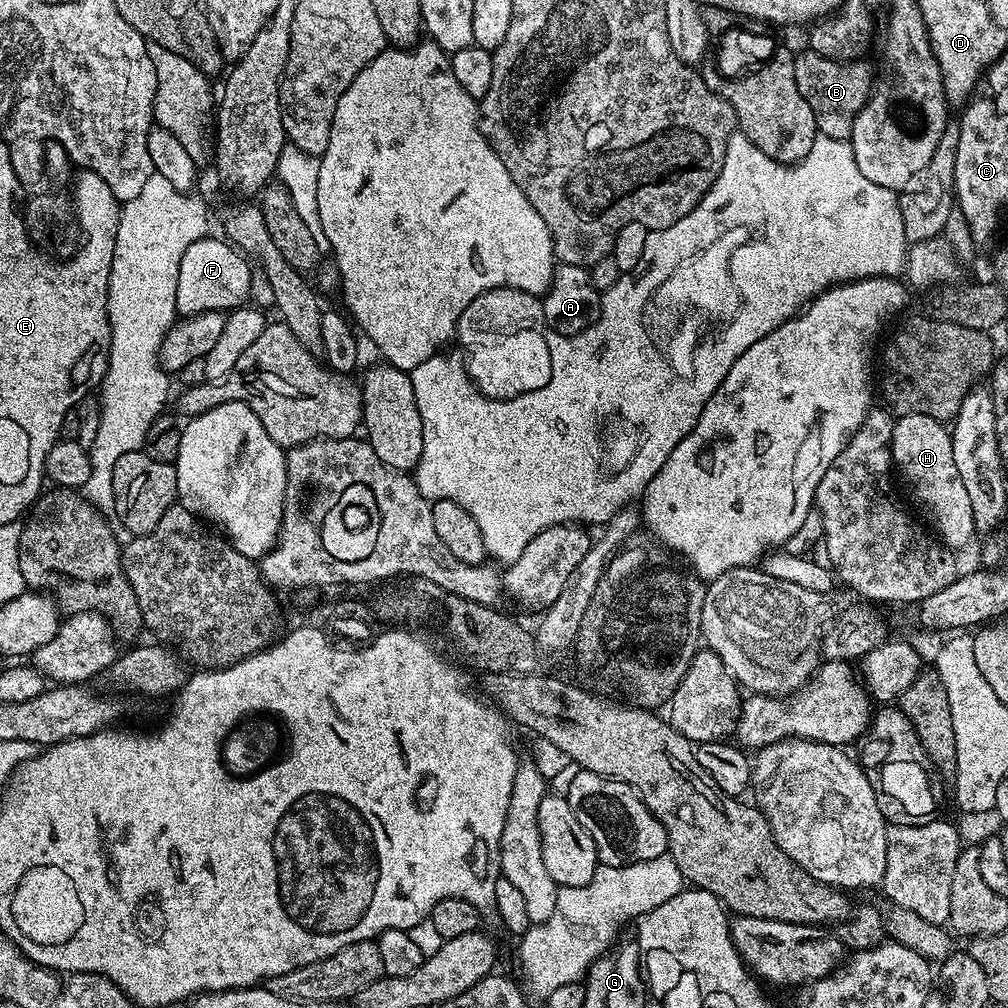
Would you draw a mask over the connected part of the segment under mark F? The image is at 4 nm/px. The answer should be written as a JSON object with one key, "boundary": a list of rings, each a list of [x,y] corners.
{"boundary":[[[205,238],[186,246],[178,266],[176,310],[181,317],[197,316],[203,312],[227,313],[249,303],[253,265],[227,239]]]}

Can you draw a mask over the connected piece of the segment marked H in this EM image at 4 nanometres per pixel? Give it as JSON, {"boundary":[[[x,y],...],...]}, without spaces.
{"boundary":[[[910,414],[901,416],[892,426],[892,463],[895,471],[908,479],[912,487],[912,496],[924,507],[926,515],[932,519],[935,535],[953,550],[961,550],[977,535],[974,526],[974,510],[970,506],[970,493],[966,491],[966,482],[962,482],[962,474],[954,463],[954,446],[952,433],[941,421],[930,418],[926,414]]]}

